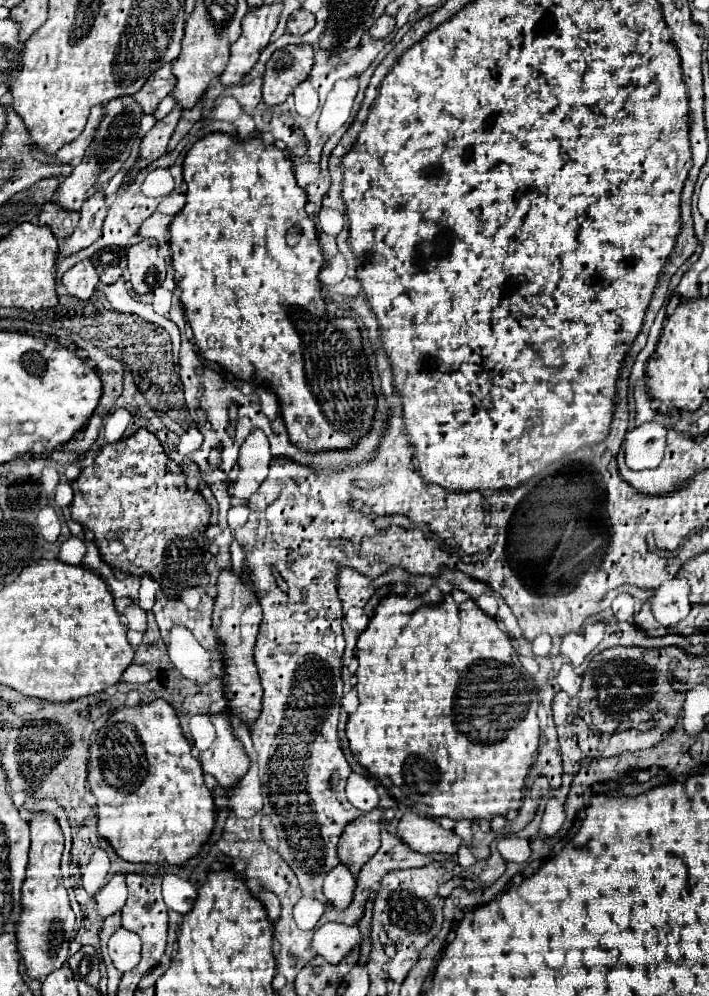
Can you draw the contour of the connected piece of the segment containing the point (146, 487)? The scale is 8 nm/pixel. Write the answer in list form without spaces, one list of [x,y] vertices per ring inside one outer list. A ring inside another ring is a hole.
[[[141,428],[127,440],[103,446],[97,454],[95,468],[83,470],[71,486],[75,492],[71,502],[71,518],[83,528],[95,532],[95,542],[99,546],[101,558],[111,568],[129,572],[131,576],[149,574],[169,596],[177,596],[183,588],[199,586],[207,576],[205,568],[211,560],[211,552],[209,540],[205,538],[205,528],[209,524],[211,508],[199,492],[187,488],[183,470],[163,452],[157,436],[149,430]]]

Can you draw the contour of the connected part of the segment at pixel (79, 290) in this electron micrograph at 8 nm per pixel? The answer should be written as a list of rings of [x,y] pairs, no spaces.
[[[83,260],[77,262],[71,270],[67,270],[61,278],[61,284],[65,286],[65,290],[79,298],[79,300],[89,300],[91,294],[95,292],[95,286],[99,282],[99,276],[91,264],[91,260]]]

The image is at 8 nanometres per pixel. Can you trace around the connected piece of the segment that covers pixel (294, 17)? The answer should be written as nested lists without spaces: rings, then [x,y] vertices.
[[[301,8],[301,10],[295,10],[295,12],[289,16],[287,32],[301,36],[301,34],[309,32],[313,26],[315,26],[315,16],[313,16],[311,12],[307,12],[307,10]]]

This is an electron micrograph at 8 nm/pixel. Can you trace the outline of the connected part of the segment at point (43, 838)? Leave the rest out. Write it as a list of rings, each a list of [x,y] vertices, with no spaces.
[[[33,814],[31,820],[31,852],[27,878],[23,882],[21,916],[17,920],[17,946],[27,966],[27,974],[35,980],[45,980],[53,970],[61,968],[69,958],[69,942],[75,924],[69,896],[61,878],[61,854],[63,854],[63,832],[57,820],[49,814]]]

